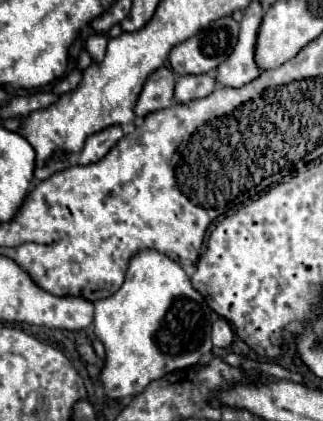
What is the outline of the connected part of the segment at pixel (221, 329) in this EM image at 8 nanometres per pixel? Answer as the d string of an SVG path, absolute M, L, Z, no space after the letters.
M217 319L213 323L213 345L215 347L229 347L233 341L233 329L225 319Z

